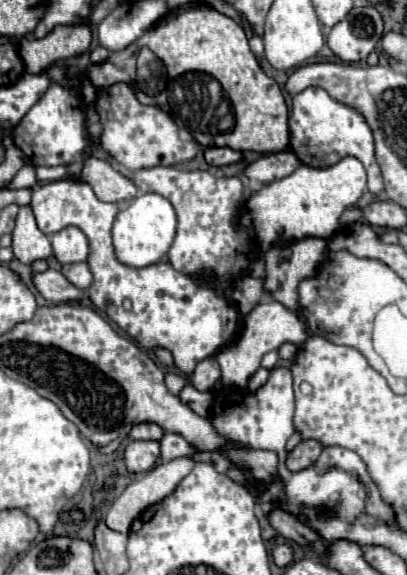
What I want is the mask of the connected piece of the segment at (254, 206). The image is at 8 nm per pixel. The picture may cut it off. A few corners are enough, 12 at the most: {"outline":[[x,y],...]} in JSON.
{"outline":[[354,156],[300,164],[258,190],[242,224],[266,252],[330,238],[366,192]]}

